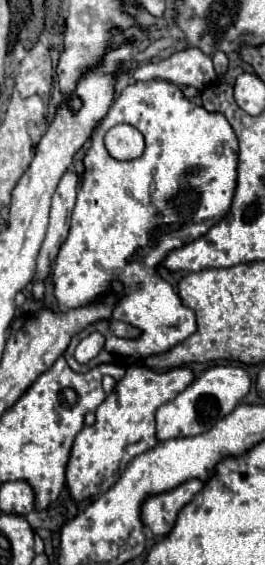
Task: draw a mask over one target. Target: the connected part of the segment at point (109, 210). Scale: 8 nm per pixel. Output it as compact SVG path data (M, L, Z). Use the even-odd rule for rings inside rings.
M163 79L139 81L135 85L129 85L121 93L121 97L113 103L109 113L101 121L97 133L93 135L93 145L85 157L85 167L87 173L77 193L77 205L71 217L71 231L52 267L52 281L55 283L55 297L59 303L59 311L65 313L69 309L85 307L107 297L111 293L113 281L119 281L123 285L123 295L117 299L109 319L91 323L85 331L75 335L75 339L67 347L65 359L69 367L77 373L91 371L101 363L115 363L127 367L129 361L165 353L195 333L197 329L195 313L181 303L175 289L159 275L159 265L173 249L179 249L203 237L213 225L217 225L229 213L235 185L237 185L237 137L229 121L221 113L209 113L201 105L195 105L183 95L179 85ZM119 123L133 125L145 137L145 153L135 161L117 161L107 153L103 137L111 127ZM115 319L139 327L143 335L139 339L115 337L109 329L109 321ZM93 331L105 335L107 339L105 347L95 359L81 365L75 361L73 351L79 339L83 339Z

